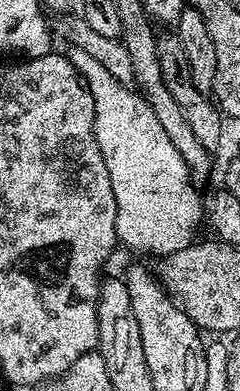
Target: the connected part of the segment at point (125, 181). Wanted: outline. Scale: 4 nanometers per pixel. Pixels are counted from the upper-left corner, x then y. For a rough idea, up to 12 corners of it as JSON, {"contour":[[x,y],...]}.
{"contour":[[89,55],[116,238],[159,259],[205,205],[146,96]]}

